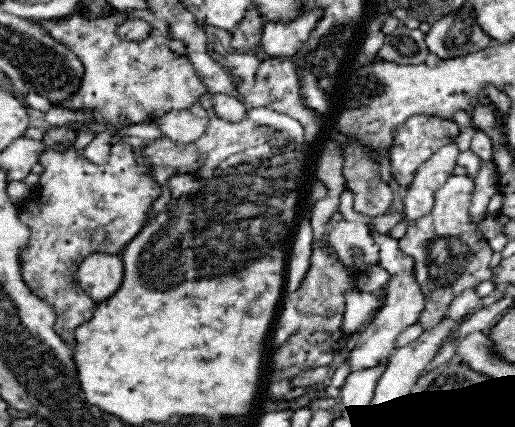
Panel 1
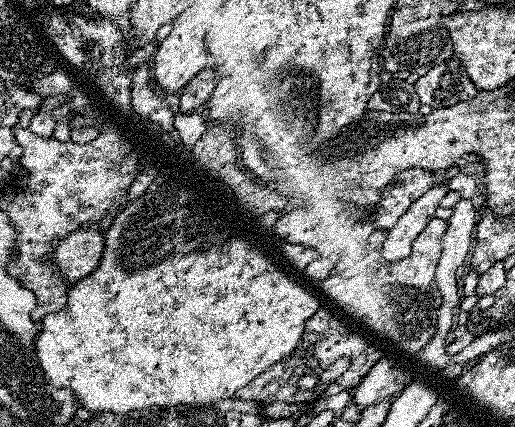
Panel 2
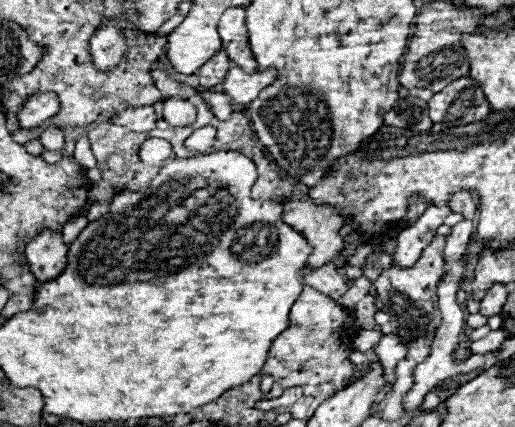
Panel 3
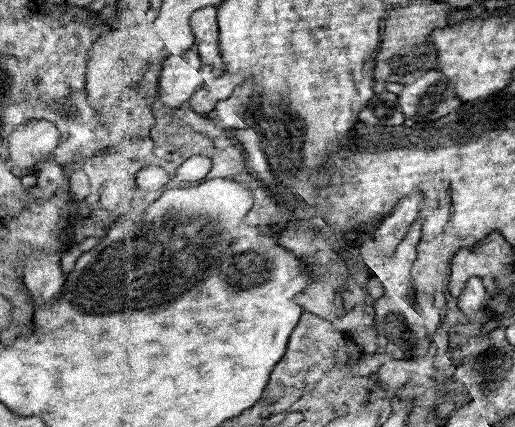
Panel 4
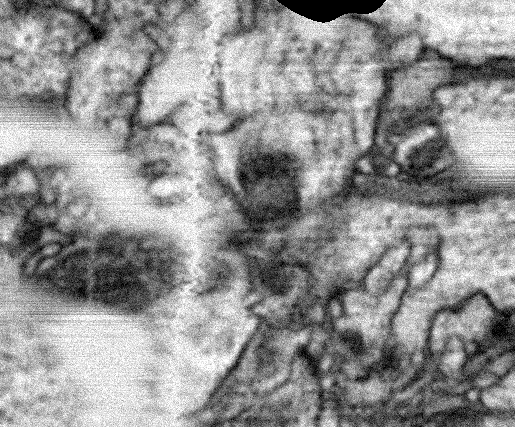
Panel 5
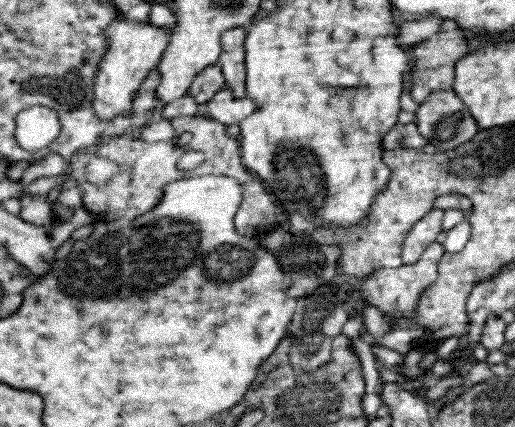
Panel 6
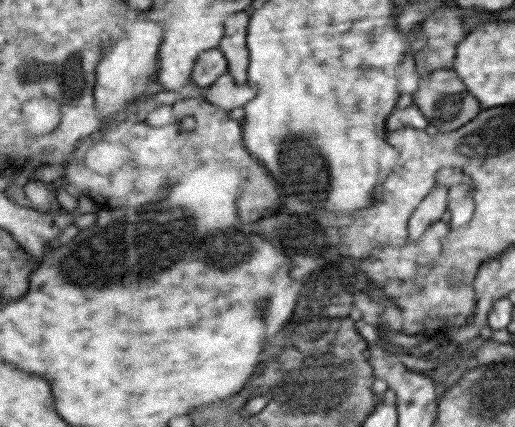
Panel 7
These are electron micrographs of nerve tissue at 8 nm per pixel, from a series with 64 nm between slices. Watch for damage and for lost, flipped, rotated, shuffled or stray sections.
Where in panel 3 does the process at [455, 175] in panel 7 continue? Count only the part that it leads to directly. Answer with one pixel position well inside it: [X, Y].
[461, 202]

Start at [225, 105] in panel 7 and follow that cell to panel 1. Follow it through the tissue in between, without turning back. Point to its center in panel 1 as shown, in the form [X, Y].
[279, 40]

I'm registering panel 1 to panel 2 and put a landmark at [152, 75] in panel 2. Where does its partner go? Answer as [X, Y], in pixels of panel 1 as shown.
[208, 52]

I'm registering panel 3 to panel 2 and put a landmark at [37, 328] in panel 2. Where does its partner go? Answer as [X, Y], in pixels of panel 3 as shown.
[3, 327]

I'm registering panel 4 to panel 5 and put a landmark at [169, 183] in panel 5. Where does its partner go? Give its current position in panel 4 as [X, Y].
[194, 166]

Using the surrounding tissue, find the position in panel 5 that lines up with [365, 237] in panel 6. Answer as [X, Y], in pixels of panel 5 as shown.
[332, 259]

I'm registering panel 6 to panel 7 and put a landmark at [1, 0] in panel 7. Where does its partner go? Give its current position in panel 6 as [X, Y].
[0, 12]

